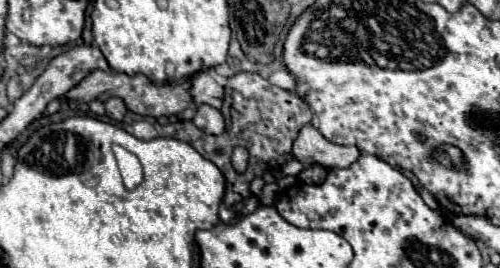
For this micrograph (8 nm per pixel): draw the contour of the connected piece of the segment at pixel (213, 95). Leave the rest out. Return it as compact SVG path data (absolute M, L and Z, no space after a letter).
M198 72L192 76L192 98L196 104L210 104L222 108L224 86L220 86L208 72Z

